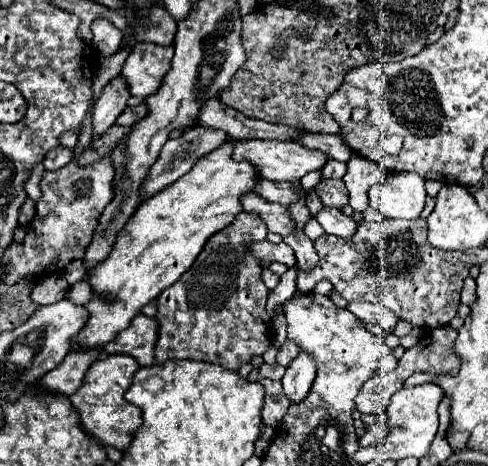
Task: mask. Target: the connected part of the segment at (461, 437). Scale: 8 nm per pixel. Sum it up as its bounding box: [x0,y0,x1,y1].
[444,428,470,450]

